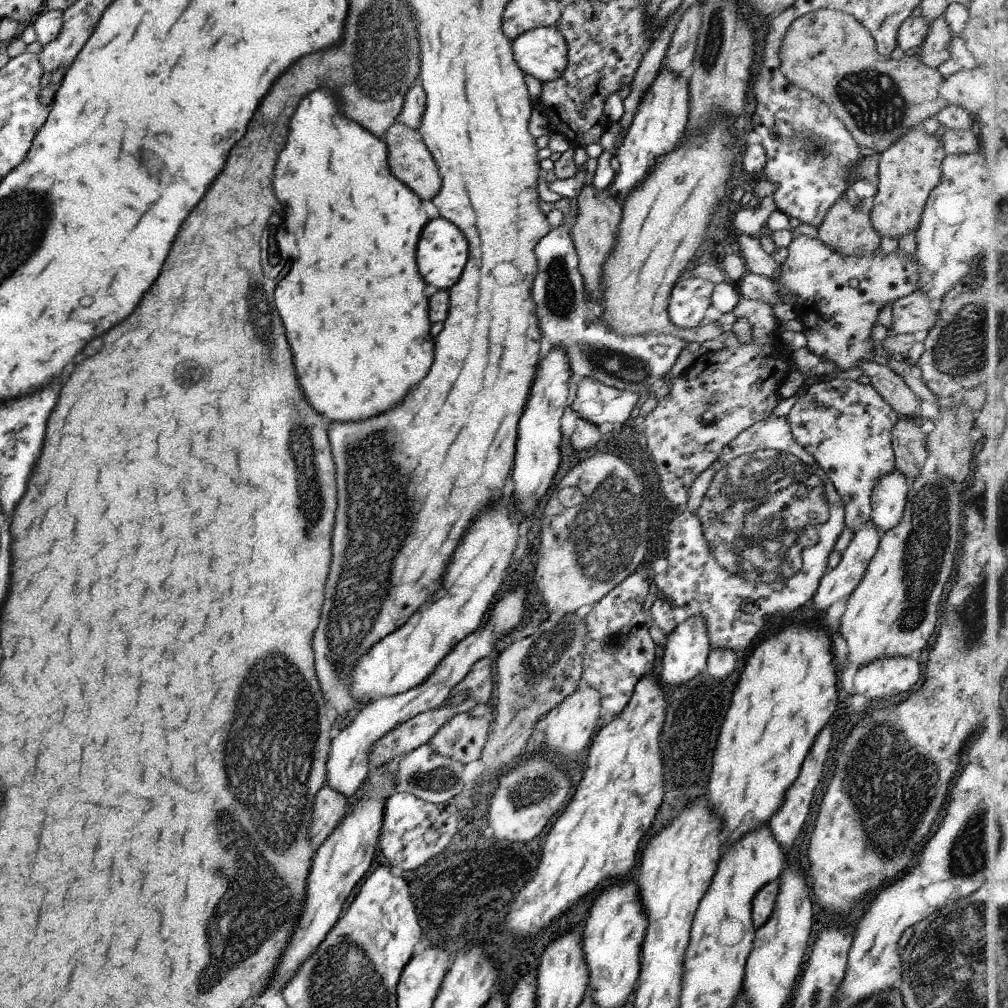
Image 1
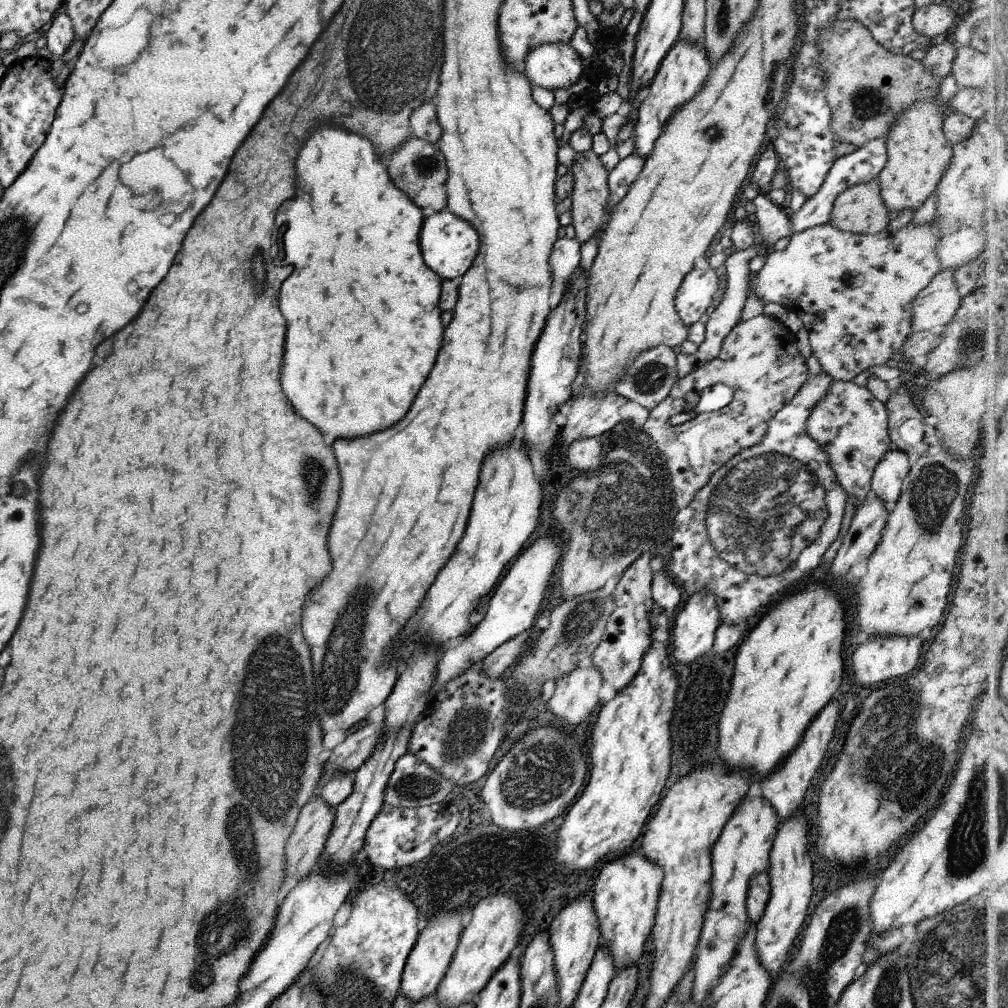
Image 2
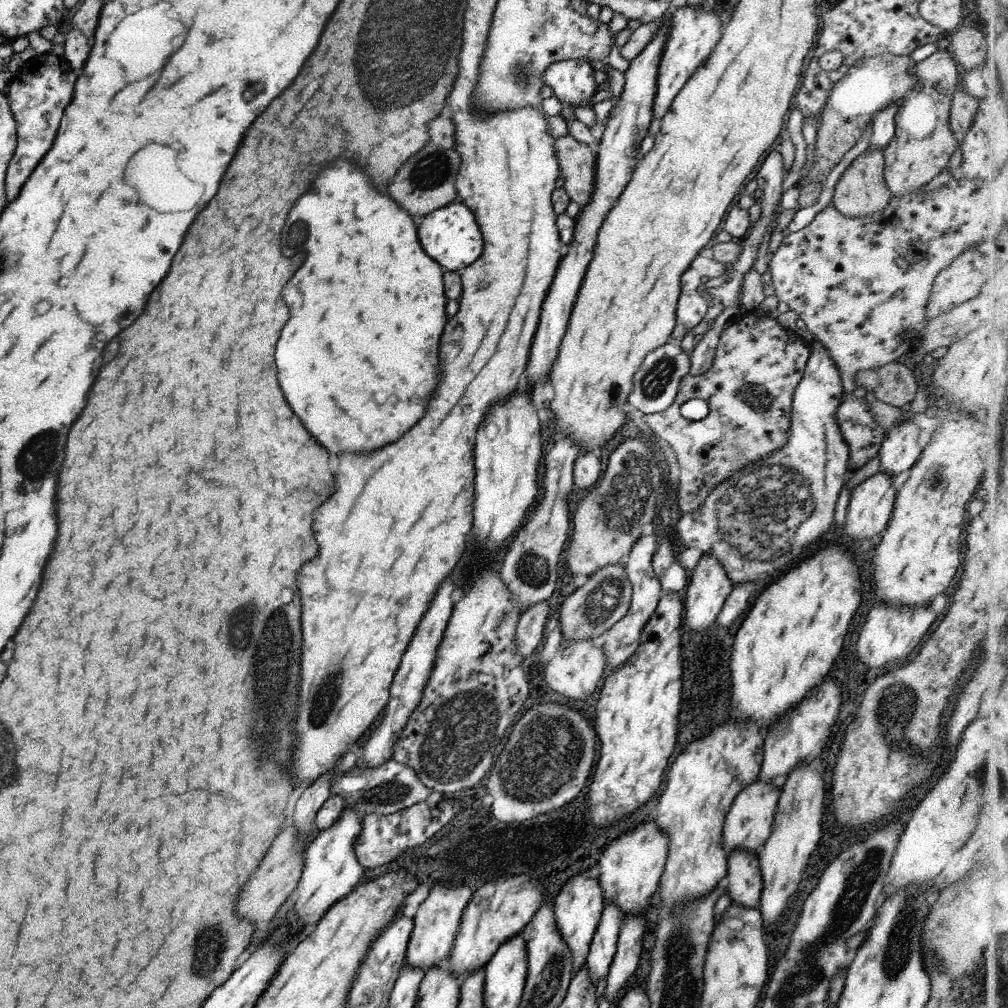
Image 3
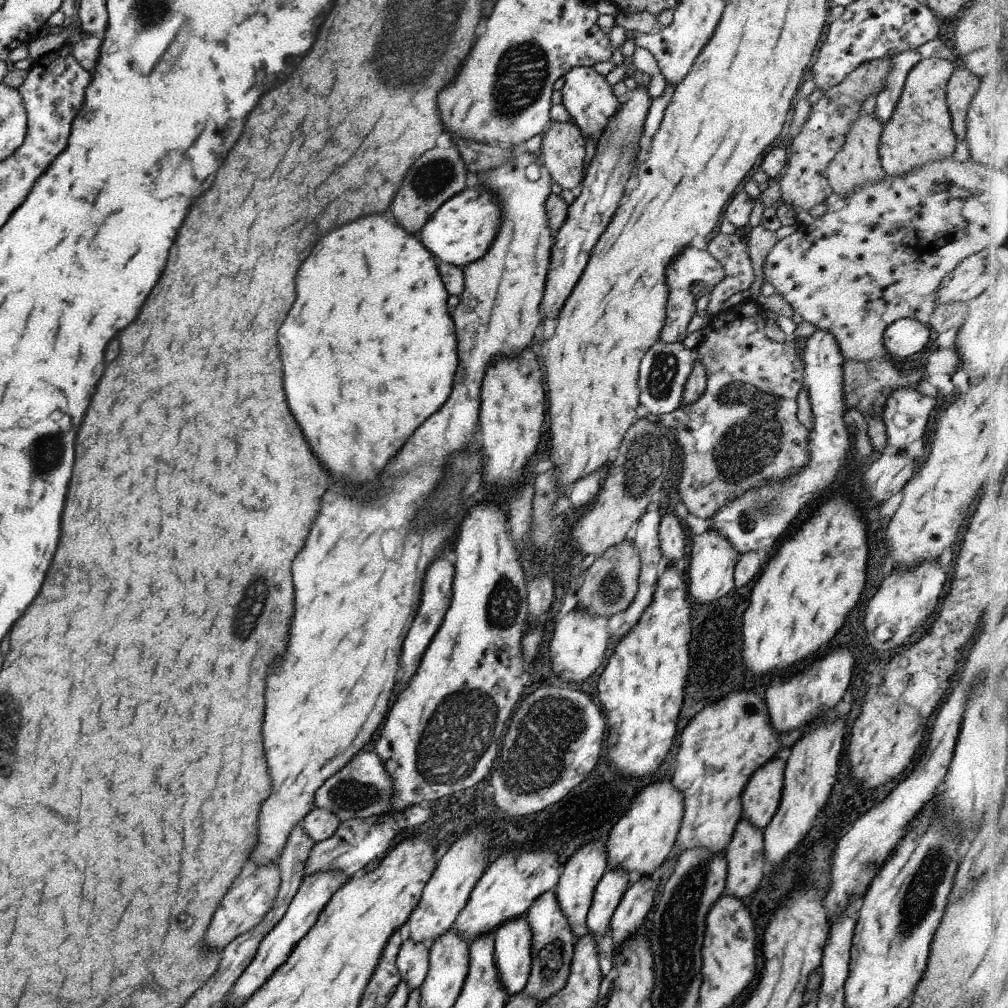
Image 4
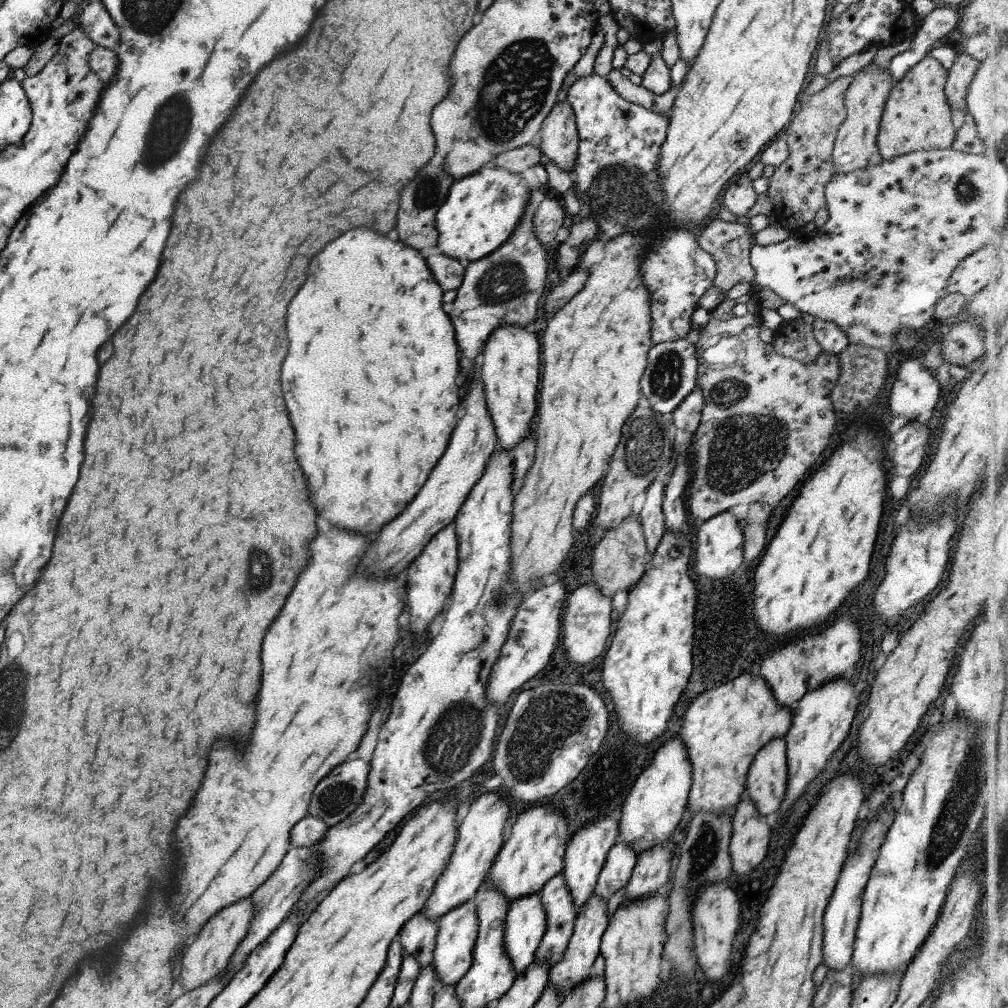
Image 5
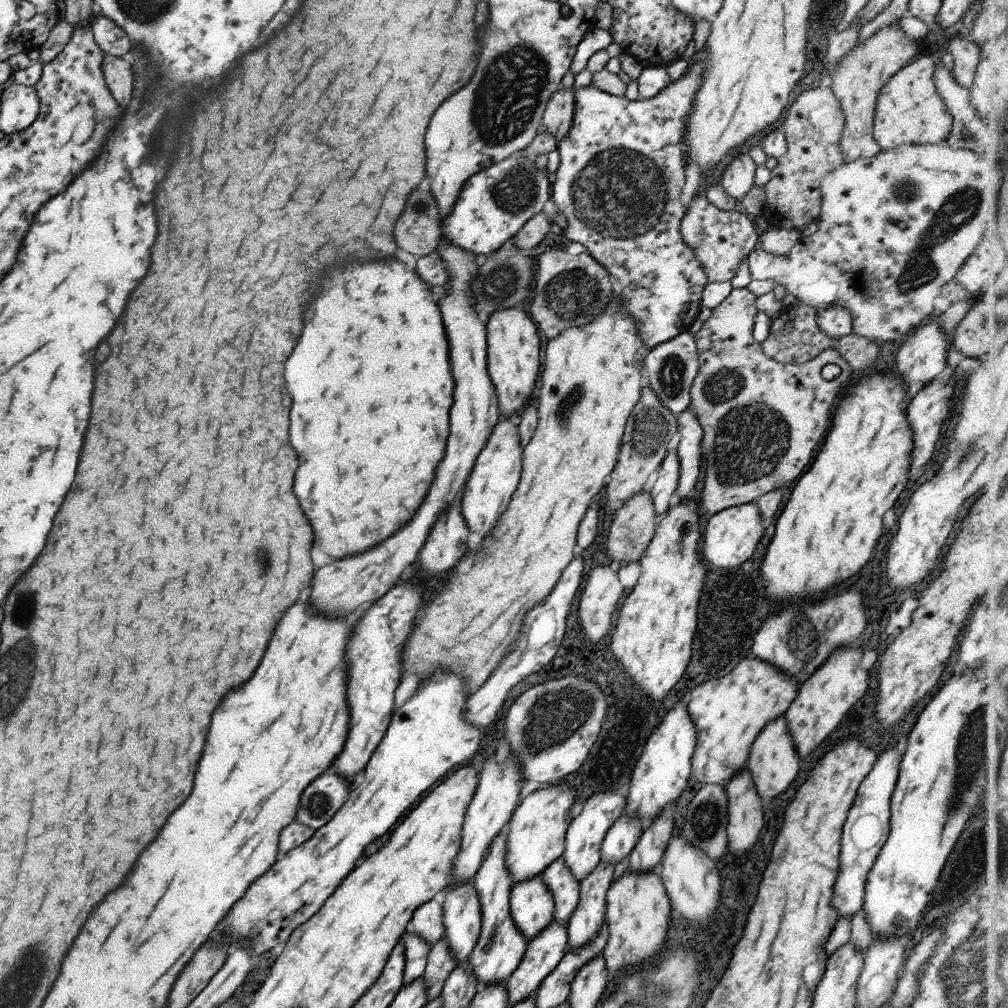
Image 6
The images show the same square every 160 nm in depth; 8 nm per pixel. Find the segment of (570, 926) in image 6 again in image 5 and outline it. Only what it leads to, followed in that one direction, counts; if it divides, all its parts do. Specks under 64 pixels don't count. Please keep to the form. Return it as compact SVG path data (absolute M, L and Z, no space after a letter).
M593 892L586 900L586 903L583 903L582 907L576 912L572 933L562 957L557 962L554 962L548 970L549 985L553 985L558 990L558 993L566 994L576 984L582 983L582 980L587 977L591 977L591 964L593 964L597 956L600 938L608 923L606 901Z

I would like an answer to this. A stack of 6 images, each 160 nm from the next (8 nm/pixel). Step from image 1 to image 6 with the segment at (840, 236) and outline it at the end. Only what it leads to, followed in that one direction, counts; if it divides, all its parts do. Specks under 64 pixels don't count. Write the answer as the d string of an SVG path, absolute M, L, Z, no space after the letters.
M893 22L875 30L873 36L863 44L857 44L845 52L845 55L835 64L831 74L830 88L833 97L839 102L838 108L844 117L844 126L839 138L839 152L844 163L871 158L880 148L873 139L873 114L875 100L879 90L894 76L904 65L910 63L921 52L920 42L907 38L899 26Z

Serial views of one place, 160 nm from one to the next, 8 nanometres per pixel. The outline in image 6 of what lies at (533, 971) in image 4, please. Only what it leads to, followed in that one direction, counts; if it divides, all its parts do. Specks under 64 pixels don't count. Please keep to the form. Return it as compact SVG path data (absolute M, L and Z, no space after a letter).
M562 856L544 868L540 876L554 902L553 921L565 925L578 901L578 880L569 872Z

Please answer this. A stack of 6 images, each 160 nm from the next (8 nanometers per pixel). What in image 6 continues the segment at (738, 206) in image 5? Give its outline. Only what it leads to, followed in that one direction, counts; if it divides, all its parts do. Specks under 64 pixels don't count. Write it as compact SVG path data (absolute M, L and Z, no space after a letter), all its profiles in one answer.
M738 154L725 166L721 174L720 186L727 196L733 198L737 205L747 196L754 185L756 165L748 154Z

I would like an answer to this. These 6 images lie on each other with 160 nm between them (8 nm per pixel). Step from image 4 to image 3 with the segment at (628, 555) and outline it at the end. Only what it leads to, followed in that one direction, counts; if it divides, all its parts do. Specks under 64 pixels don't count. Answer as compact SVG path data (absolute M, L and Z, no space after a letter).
M611 563L599 567L590 574L582 586L577 587L560 604L557 610L561 634L566 639L595 638L605 630L609 630L618 620L621 620L630 607L632 586L628 580L624 567L619 563Z

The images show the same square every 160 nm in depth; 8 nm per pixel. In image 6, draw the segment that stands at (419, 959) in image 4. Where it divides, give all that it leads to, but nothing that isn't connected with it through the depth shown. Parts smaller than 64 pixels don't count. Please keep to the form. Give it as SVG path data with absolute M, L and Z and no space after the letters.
M429 900L419 906L411 914L411 920L407 922L405 931L409 934L417 934L421 942L433 946L444 936L442 906L439 906L435 900Z

